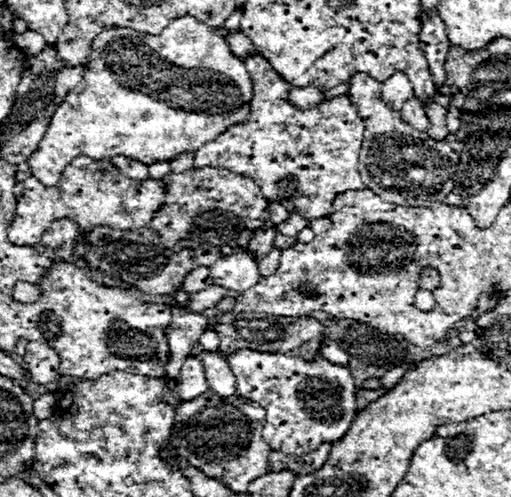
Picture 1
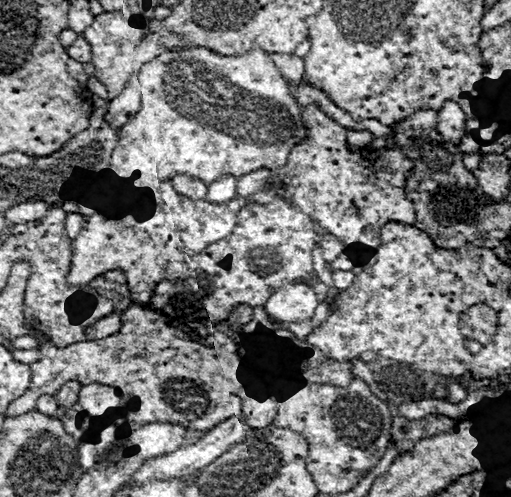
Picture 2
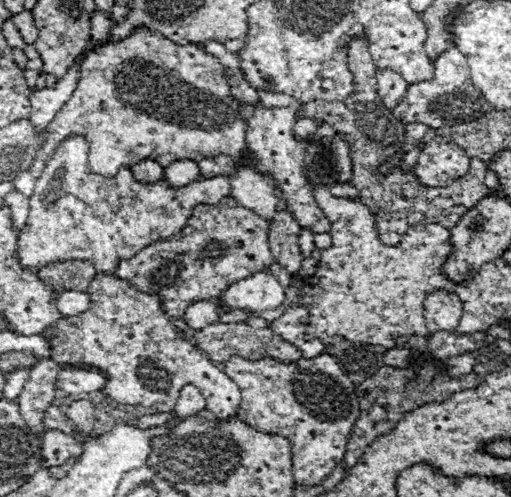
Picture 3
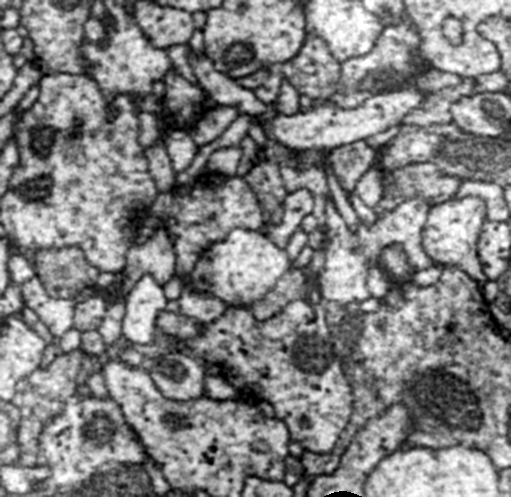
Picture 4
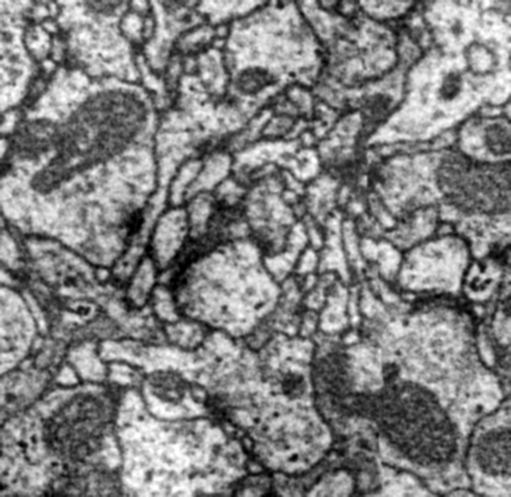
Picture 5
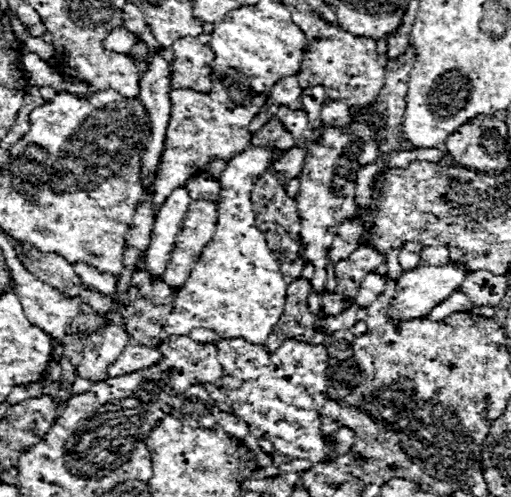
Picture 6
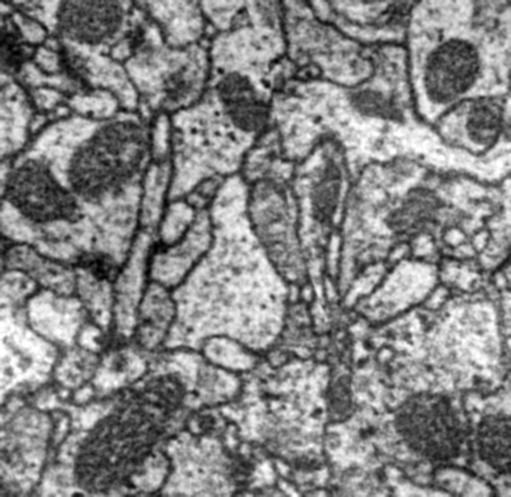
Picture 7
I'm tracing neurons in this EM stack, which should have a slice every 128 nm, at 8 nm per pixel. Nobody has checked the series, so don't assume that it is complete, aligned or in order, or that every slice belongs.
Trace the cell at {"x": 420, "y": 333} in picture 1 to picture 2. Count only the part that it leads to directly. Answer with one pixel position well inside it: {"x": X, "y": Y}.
{"x": 408, "y": 309}

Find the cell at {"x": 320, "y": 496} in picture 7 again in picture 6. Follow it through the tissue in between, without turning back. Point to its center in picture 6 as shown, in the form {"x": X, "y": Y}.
{"x": 300, "y": 493}

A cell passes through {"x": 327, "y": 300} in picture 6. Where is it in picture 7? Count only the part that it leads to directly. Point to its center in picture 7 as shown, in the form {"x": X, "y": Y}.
{"x": 391, "y": 203}

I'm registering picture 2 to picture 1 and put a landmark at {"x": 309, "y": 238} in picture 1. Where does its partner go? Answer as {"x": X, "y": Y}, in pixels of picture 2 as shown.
{"x": 361, "y": 276}

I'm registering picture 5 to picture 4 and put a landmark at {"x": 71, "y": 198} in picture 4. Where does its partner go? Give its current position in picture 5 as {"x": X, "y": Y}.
{"x": 76, "y": 197}

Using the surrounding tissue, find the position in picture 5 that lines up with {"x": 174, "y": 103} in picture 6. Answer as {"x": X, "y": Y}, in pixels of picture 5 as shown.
{"x": 179, "y": 93}

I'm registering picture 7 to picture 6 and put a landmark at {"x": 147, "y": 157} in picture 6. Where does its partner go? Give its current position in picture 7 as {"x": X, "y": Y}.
{"x": 151, "y": 169}

